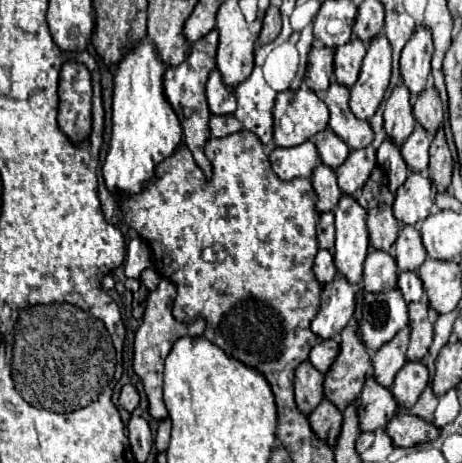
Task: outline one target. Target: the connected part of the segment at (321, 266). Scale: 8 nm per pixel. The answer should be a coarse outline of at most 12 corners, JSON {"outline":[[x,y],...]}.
{"outline":[[326,249],[318,251],[314,273],[320,285],[336,277],[334,257]]}

